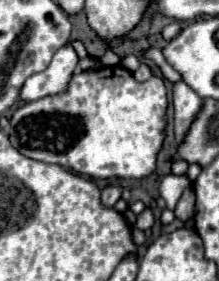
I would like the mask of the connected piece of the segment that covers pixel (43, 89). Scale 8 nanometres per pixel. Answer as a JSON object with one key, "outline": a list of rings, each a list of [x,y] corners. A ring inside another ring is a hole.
{"outline":[[[66,44],[64,48],[60,48],[54,58],[52,64],[30,76],[20,92],[20,98],[24,102],[32,102],[44,96],[52,96],[52,94],[60,94],[62,90],[66,90],[66,86],[70,84],[70,78],[74,76],[74,70],[78,66],[78,56],[74,52],[74,48],[70,44]]]}

